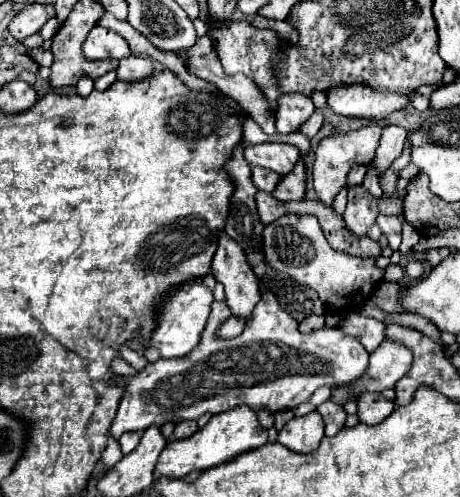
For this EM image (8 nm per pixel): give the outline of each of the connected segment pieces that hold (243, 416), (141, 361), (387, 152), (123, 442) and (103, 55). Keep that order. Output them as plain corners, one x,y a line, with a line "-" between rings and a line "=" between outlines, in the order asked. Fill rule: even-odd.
243,405
239,409
231,409
227,413
221,415
213,415
209,419
209,423
199,429
197,433
193,433
187,439
173,439
165,445
163,453
159,455
159,461
155,465
153,471
153,479
159,481
161,477
171,477
171,479
183,479
187,473
191,471
203,471
209,467
217,467
221,463
227,463
229,459
257,449
261,445
267,443
267,431
259,425
257,415
251,413
251,409
243,409
=
126,346
122,348
122,350
119,353
119,356
131,365
136,364
137,371
143,370
143,368
147,364
146,358
144,358
143,356
139,355
138,352
136,352
=
389,125
389,127
383,131
383,137
381,137
377,155
375,155
375,159
373,159
375,167
379,169
379,173
383,173
383,171
401,155
405,137
407,137
407,131
405,131
403,127
397,127
397,125
=
135,431
135,433
123,433
123,437
119,439
119,445
121,445
121,449
123,449
125,455
131,453
131,451
139,445
141,435
143,435
143,433
139,433
139,431
=
97,25
95,29
91,29
83,45
83,53
87,59
95,61
95,59
123,59
131,51
127,41
119,33

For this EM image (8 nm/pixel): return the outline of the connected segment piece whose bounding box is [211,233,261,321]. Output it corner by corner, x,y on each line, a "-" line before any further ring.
225,233
219,237
211,267
215,279
225,285
225,299
233,315
247,321
253,315
255,305
261,301
259,281
247,265
243,251

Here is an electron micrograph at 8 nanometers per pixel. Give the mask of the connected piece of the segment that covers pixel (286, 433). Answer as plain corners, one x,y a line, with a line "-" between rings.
317,411
293,417
279,433
279,443
295,453
313,453
323,439
323,419

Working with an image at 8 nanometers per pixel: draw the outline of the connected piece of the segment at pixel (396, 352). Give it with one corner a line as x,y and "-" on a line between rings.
387,339
371,353
367,377
363,377
363,381
355,381
355,385
337,387
331,399
343,405
347,399
357,399
365,391
393,389
395,383
411,369
411,363
413,363
411,349
397,341

